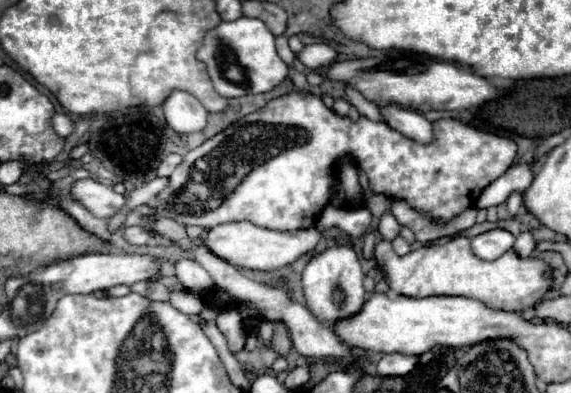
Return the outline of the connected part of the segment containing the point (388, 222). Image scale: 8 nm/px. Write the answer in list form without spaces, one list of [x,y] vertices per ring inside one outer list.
[[[385,214],[383,218],[381,218],[381,224],[379,224],[379,232],[381,232],[381,238],[383,240],[395,240],[397,238],[397,234],[399,234],[399,230],[401,230],[401,226],[399,226],[399,222],[391,216],[391,214]]]

